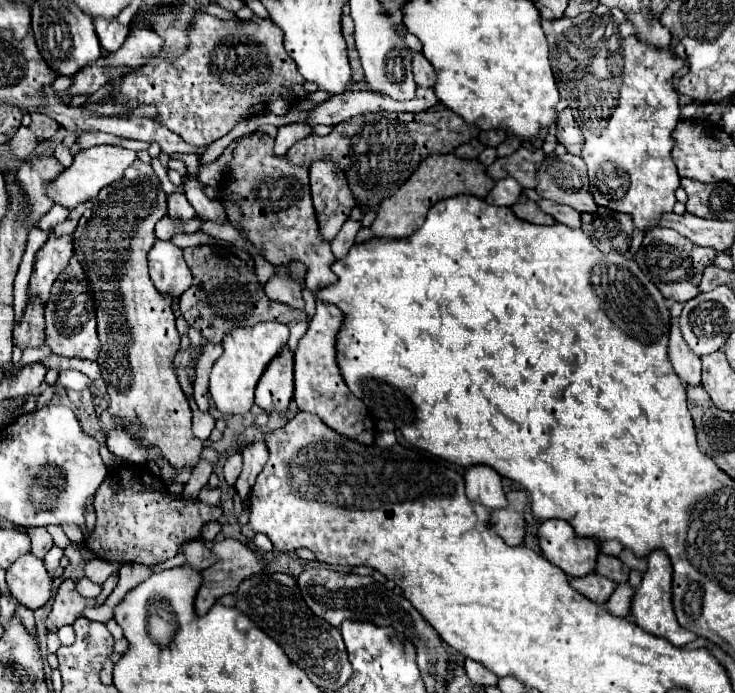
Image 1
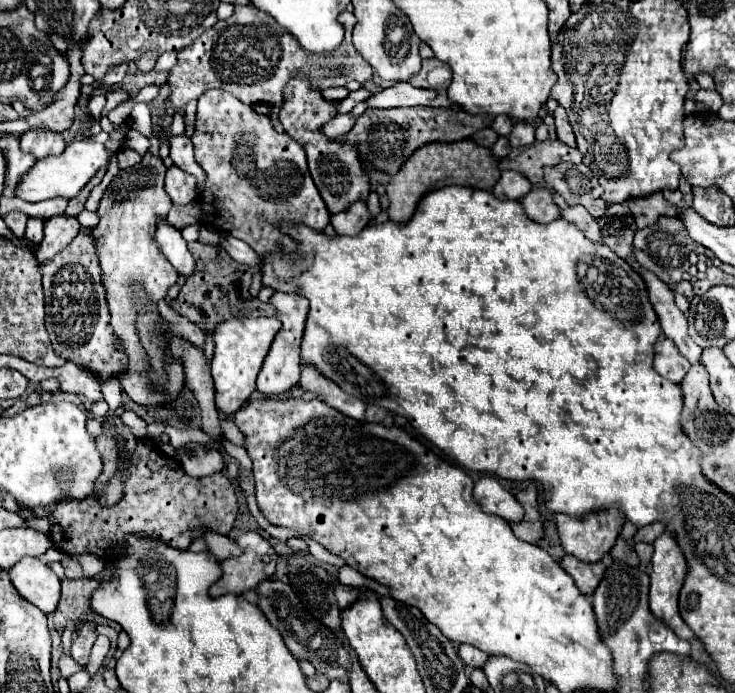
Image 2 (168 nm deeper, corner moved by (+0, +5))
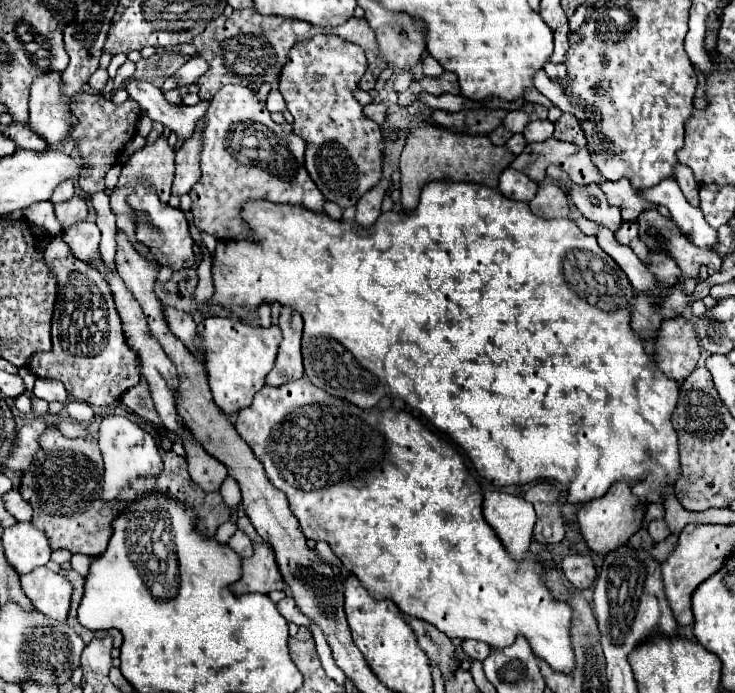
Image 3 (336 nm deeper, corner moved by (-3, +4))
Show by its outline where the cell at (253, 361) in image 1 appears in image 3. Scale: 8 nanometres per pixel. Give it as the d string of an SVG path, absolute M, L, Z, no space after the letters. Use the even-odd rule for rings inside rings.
M205 318L201 324L201 340L205 340L205 366L209 368L209 386L213 400L223 414L235 414L249 406L255 392L263 388L265 376L275 364L277 348L281 342L281 328L271 324L269 328L243 324L233 318Z

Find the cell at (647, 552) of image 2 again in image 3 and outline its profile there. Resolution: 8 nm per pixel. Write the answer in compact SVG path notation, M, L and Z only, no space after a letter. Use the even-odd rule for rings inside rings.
M663 520L651 522L651 524L647 526L647 530L649 530L649 534L651 534L651 538L653 538L655 542L661 542L661 540L665 540L665 538L669 536L669 530L667 530L667 526L665 526Z

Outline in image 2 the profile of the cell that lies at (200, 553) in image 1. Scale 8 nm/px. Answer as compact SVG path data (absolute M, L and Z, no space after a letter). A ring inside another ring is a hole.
M206 533L204 535L210 551L216 555L216 559L224 561L228 557L236 557L236 555L242 555L242 547L238 547L238 543L230 537L222 537L218 533Z

